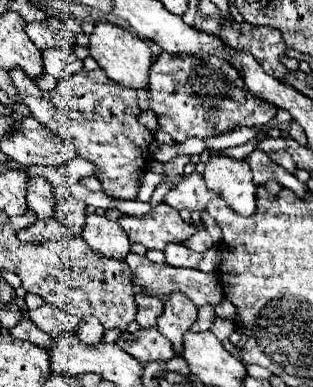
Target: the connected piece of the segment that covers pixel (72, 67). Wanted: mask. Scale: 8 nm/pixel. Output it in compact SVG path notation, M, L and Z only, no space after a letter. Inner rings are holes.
M59 47L47 49L43 51L43 59L45 59L45 73L51 75L55 81L63 81L79 71L85 71L83 61L71 49L59 49Z

